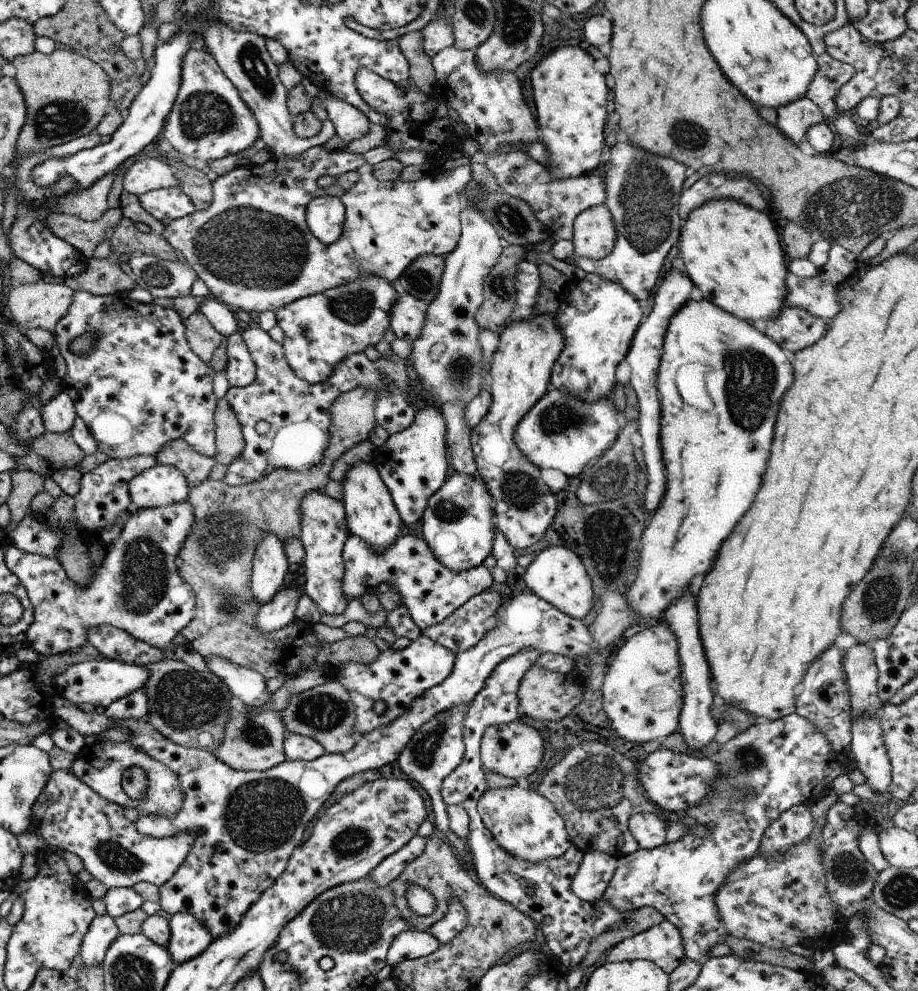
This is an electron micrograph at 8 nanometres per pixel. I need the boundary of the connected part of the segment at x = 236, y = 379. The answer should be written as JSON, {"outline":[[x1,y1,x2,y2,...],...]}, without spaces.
{"outline":[[241,331,224,341,227,351,226,377,232,387,246,387,255,380,255,365,244,343]]}

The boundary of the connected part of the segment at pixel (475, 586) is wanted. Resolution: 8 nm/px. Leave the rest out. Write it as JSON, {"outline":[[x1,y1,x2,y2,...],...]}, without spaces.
{"outline":[[406,531,383,554,375,554,360,538,350,534,342,555,345,560,343,592,349,600,372,592,381,583,388,583,400,594,412,621,421,632,440,624,470,598,485,592,494,584,489,570,483,564,460,573,448,571,433,558,431,549,422,538]]}

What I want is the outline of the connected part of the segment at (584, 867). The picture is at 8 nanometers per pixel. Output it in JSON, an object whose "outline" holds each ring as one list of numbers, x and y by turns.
{"outline":[[594,850,584,854,584,860,572,882,572,891,583,902,601,900,616,868,617,860,608,854]]}

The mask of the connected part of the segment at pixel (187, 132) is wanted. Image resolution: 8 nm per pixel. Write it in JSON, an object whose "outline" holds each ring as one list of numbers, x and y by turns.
{"outline":[[192,45,190,50,184,54,181,71,182,84,180,84,178,96,157,141,164,146,168,146,177,154,190,156,190,158,201,158,205,161,224,158,230,154,238,154,238,152,242,152,254,145,254,142,259,139,258,121,254,118,254,114,246,106,246,103,240,98,240,93,236,90,236,86,222,72,210,52,199,45]]}

